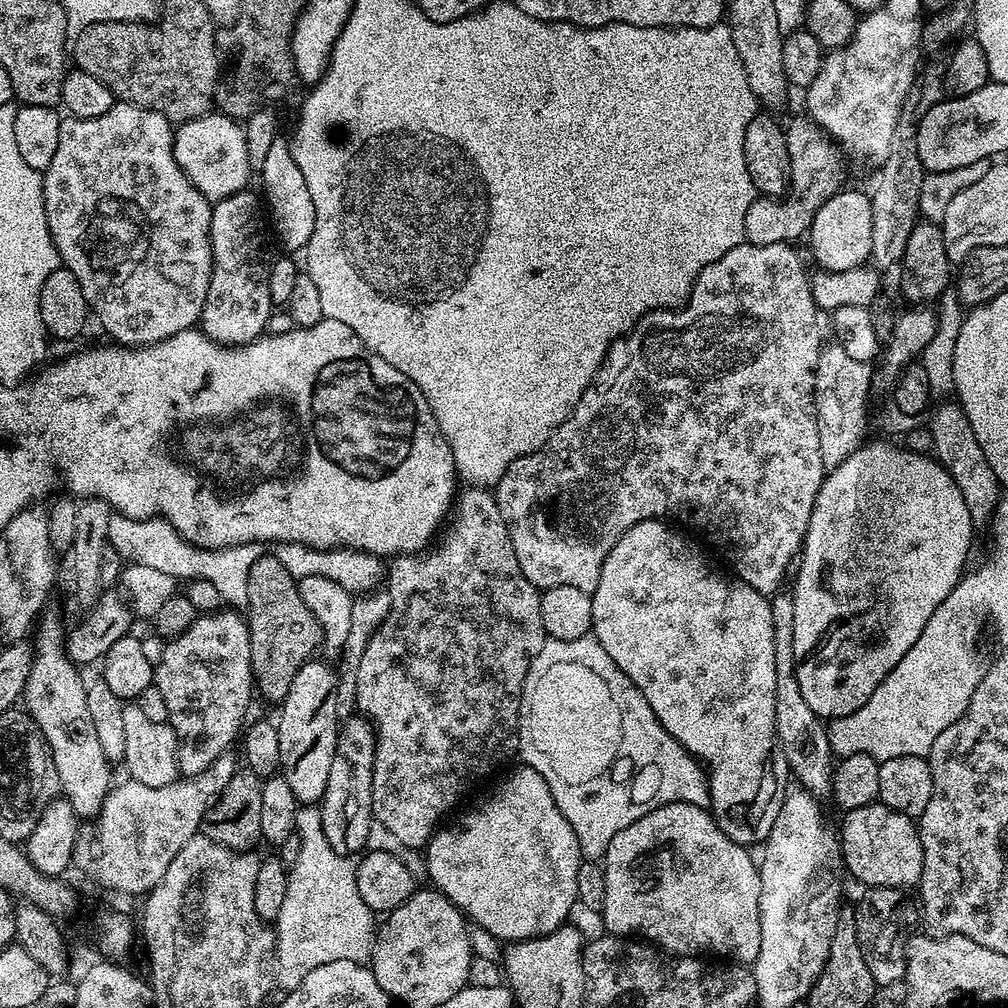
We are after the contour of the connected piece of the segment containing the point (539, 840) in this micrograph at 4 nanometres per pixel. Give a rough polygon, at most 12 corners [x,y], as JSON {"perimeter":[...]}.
{"perimeter":[[520,766],[426,845],[432,879],[500,942],[577,902],[580,843]]}

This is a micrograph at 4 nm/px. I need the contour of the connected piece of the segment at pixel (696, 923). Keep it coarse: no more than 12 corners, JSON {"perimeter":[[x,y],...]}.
{"perimeter":[[696,804],[602,857],[605,933],[755,961],[760,869]]}

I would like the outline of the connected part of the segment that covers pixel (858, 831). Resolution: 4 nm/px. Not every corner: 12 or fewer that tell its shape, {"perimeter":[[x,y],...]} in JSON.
{"perimeter":[[879,802],[843,813],[842,864],[868,888],[919,885],[913,817]]}

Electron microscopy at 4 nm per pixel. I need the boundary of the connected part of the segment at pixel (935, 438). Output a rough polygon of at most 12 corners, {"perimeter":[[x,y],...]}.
{"perimeter":[[957,403],[933,409],[935,457],[975,527],[987,527],[1002,485]]}

